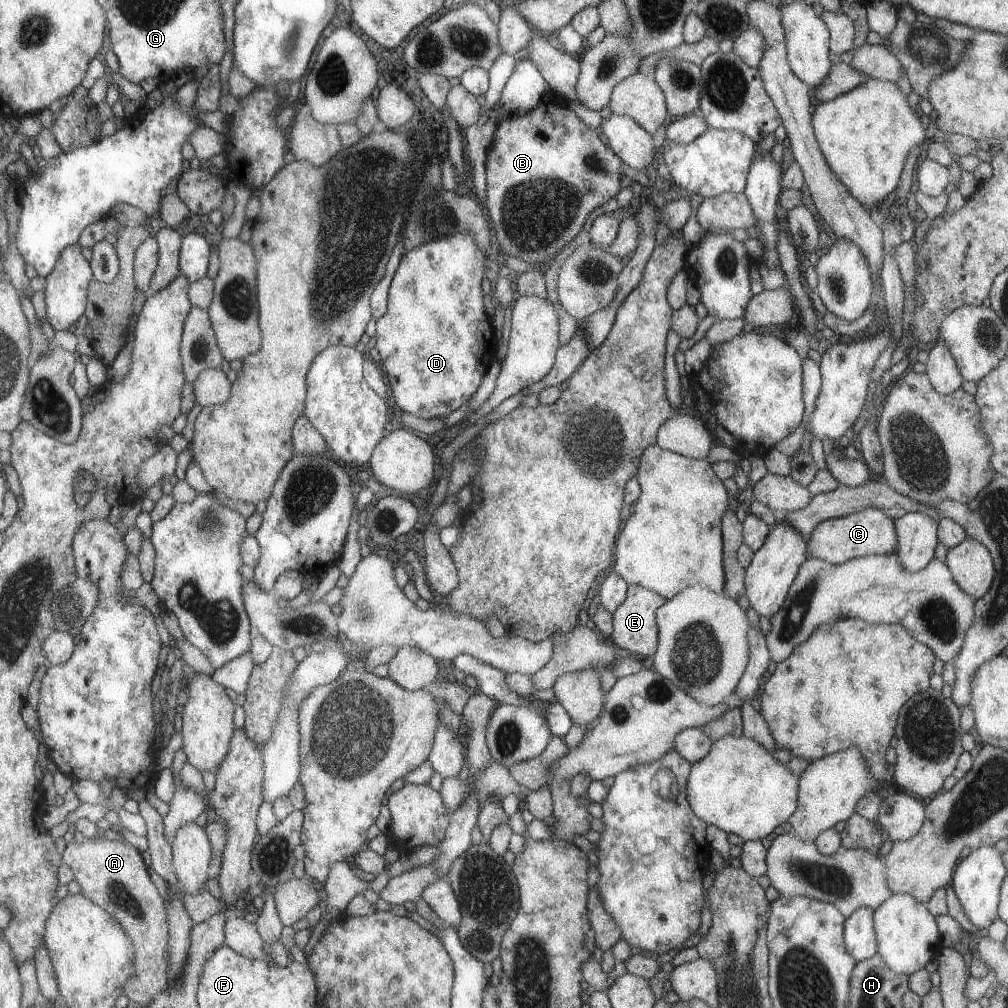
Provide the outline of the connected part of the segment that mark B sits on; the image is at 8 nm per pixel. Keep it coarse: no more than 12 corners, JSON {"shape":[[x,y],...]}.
{"shape":[[555,96],[486,165],[501,252],[555,255],[619,192],[621,158]]}

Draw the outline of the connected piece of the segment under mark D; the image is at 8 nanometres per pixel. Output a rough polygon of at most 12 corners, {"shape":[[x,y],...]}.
{"shape":[[469,230],[402,256],[374,335],[396,410],[479,390],[499,344]]}

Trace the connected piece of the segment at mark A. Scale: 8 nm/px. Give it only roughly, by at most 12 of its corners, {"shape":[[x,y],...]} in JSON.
{"shape":[[126,840],[62,844],[81,893],[136,947],[124,995],[168,987],[169,924]]}

